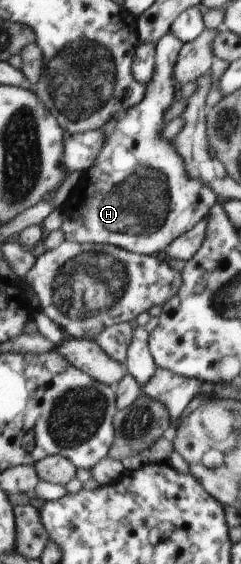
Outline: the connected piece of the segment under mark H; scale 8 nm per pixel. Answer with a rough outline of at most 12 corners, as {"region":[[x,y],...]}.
{"region":[[183,47],[64,208],[66,241],[160,254],[218,202],[160,138]]}

